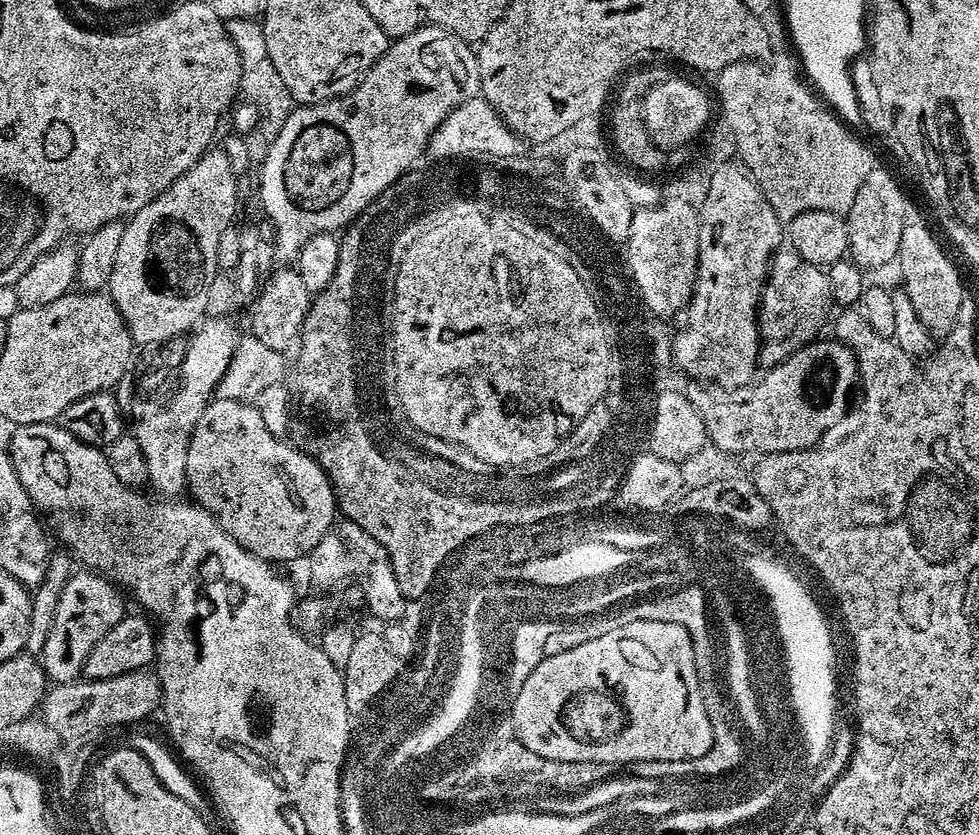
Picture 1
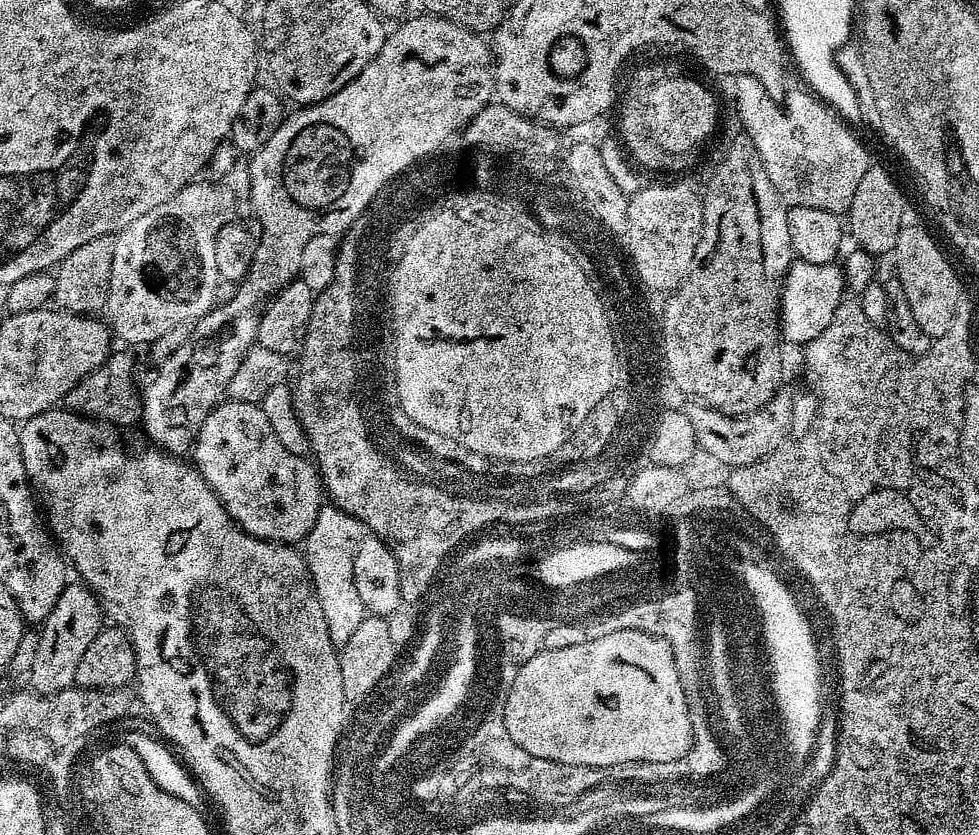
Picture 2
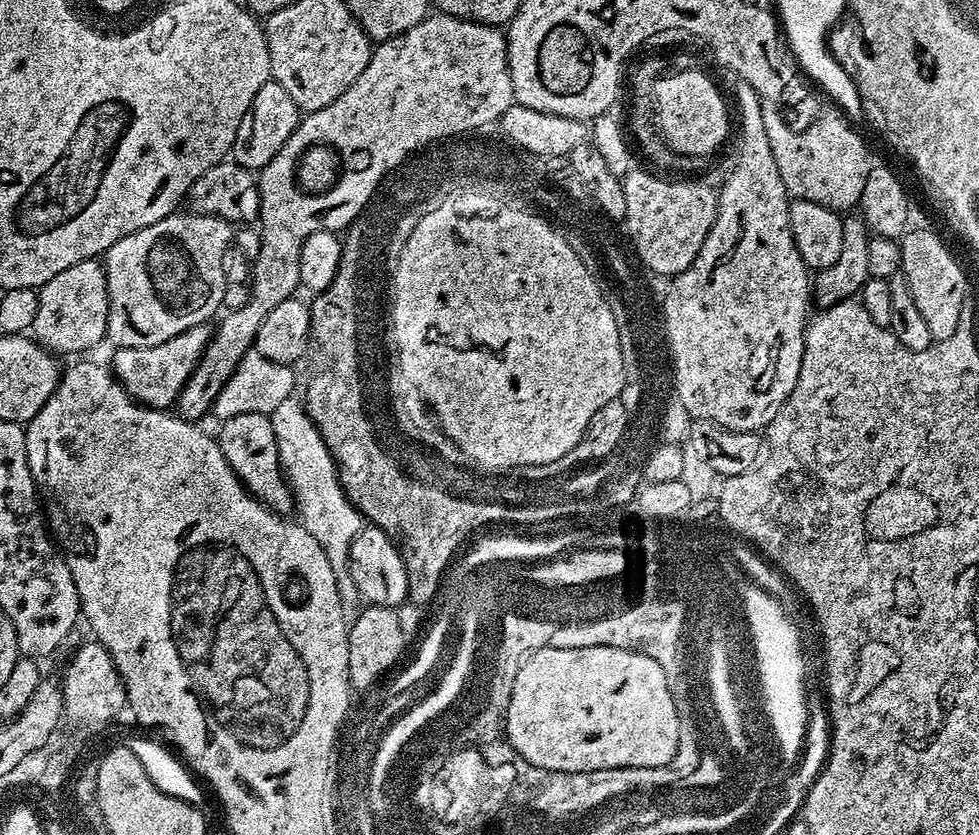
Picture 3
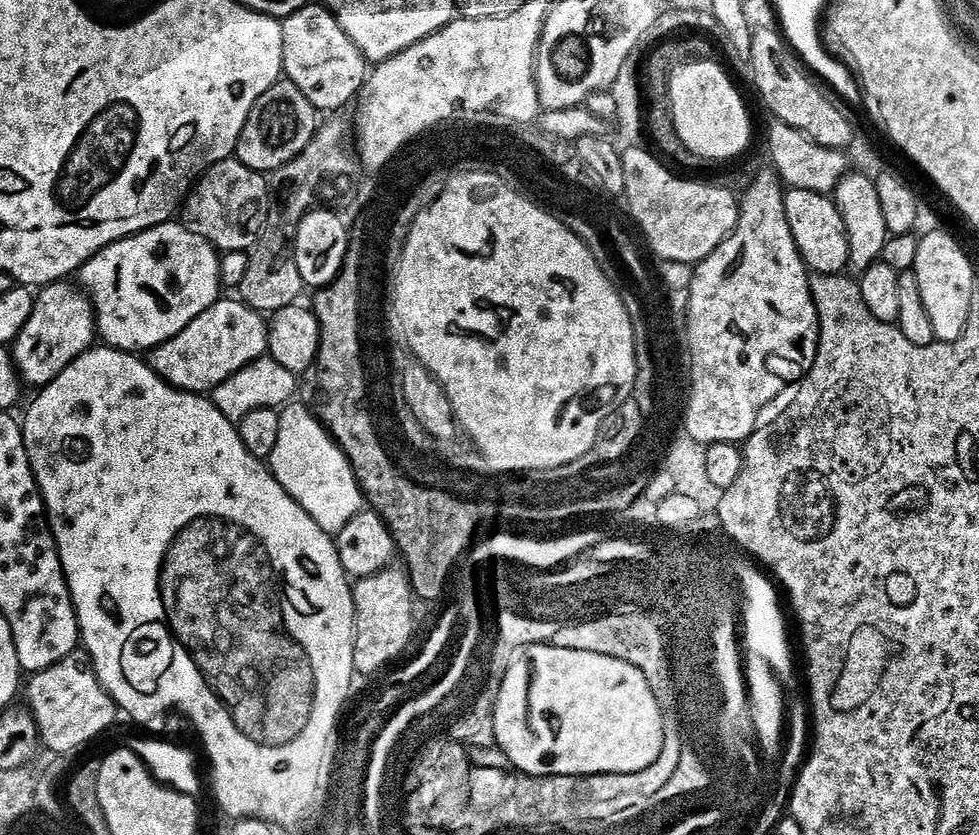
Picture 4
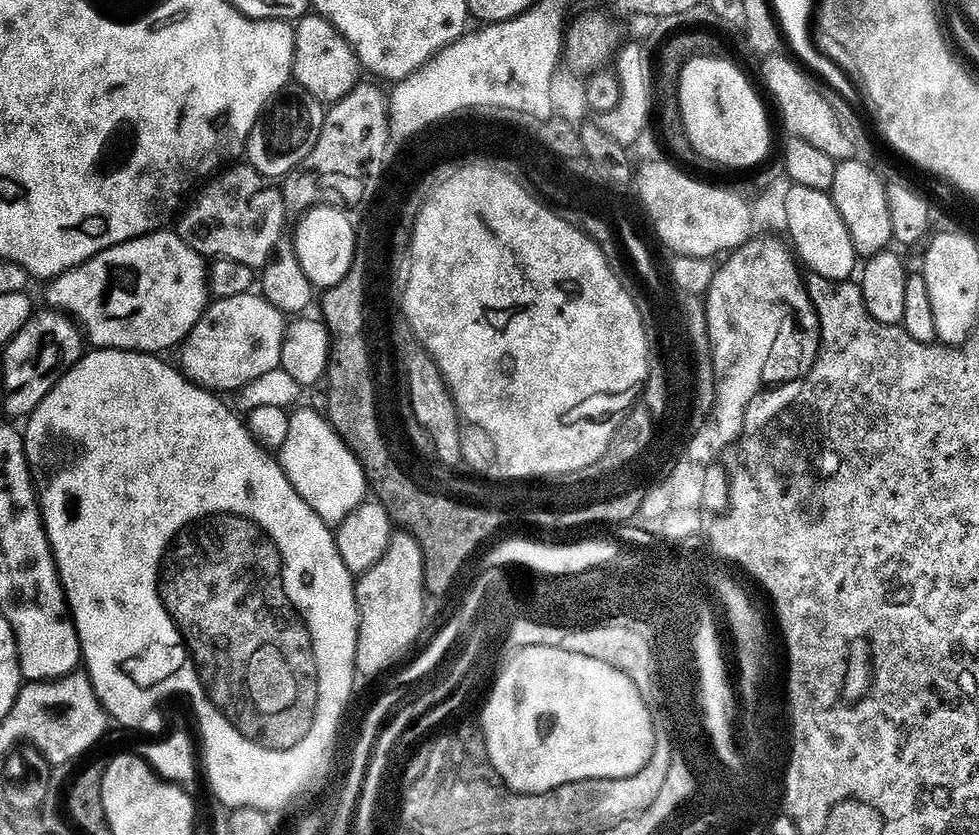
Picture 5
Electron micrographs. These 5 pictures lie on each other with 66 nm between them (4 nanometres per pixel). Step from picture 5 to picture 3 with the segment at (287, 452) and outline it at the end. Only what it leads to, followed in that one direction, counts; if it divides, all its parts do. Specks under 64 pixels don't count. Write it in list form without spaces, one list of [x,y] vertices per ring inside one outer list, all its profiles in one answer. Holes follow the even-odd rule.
[[[291,398],[283,402],[282,406],[279,406],[278,410],[274,410],[270,416],[276,441],[280,447],[280,467],[283,468],[289,485],[294,489],[298,512],[300,508],[301,517],[299,516],[299,519],[308,529],[309,534],[316,539],[318,546],[322,546],[322,550],[326,550],[326,558],[330,558],[330,566],[334,570],[336,581],[340,587],[340,597],[344,600],[345,605],[359,605],[361,603],[360,591],[358,586],[354,586],[352,577],[352,547],[354,538],[358,538],[358,534],[362,534],[362,530],[366,527],[366,521],[364,515],[348,500],[347,494],[344,493],[344,487],[340,485],[340,471],[336,468],[336,460],[330,454],[322,434],[316,428],[316,423],[308,417],[307,407],[301,401],[299,404],[297,400]]]

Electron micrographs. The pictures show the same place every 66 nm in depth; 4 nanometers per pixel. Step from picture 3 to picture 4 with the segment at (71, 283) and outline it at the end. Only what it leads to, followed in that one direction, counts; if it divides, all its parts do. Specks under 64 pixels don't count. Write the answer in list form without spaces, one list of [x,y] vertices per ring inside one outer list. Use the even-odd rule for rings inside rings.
[[[57,282],[39,289],[32,301],[30,322],[22,326],[22,334],[18,334],[14,347],[11,349],[16,370],[25,385],[33,384],[33,389],[45,388],[66,366],[93,347],[98,340],[96,326],[96,309],[92,306],[92,298],[75,283]]]

